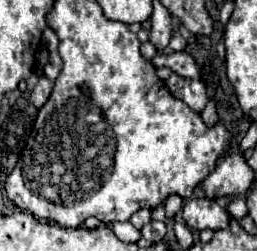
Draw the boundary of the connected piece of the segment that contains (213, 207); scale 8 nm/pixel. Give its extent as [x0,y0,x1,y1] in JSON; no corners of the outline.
[182,198,230,230]

